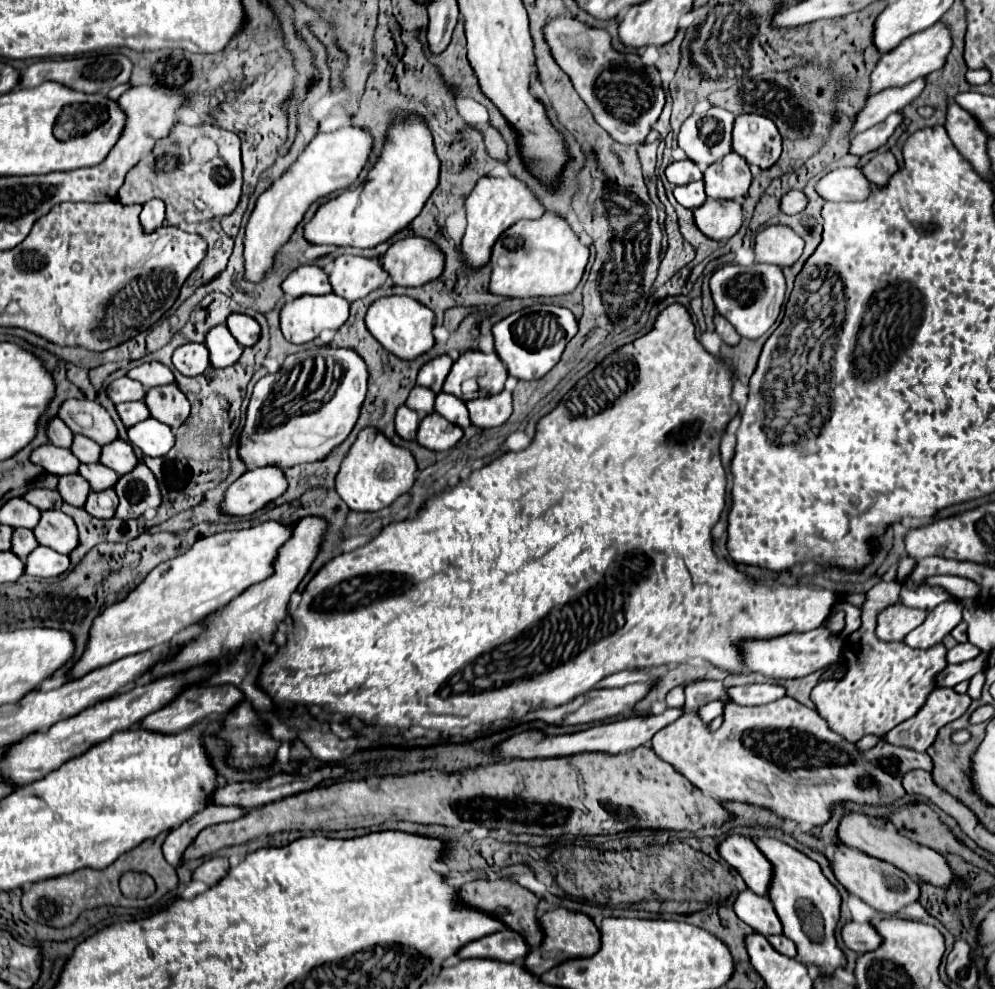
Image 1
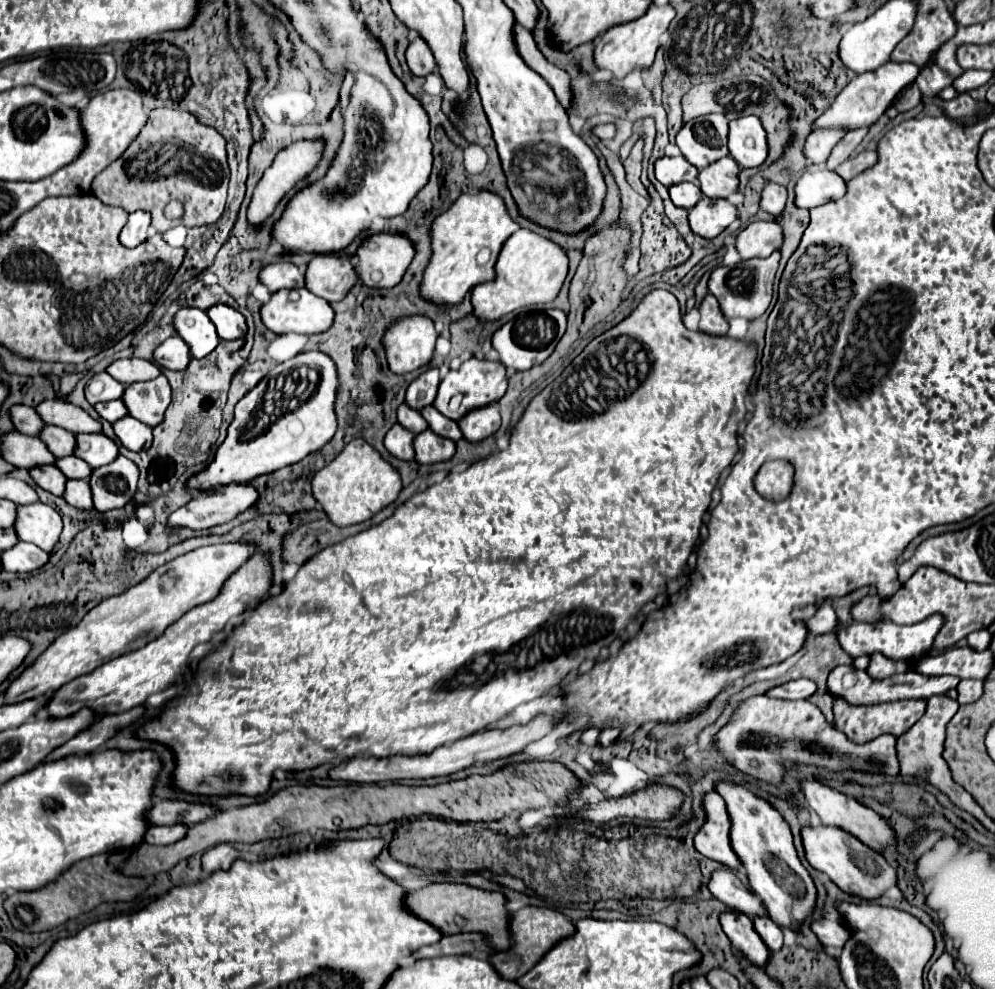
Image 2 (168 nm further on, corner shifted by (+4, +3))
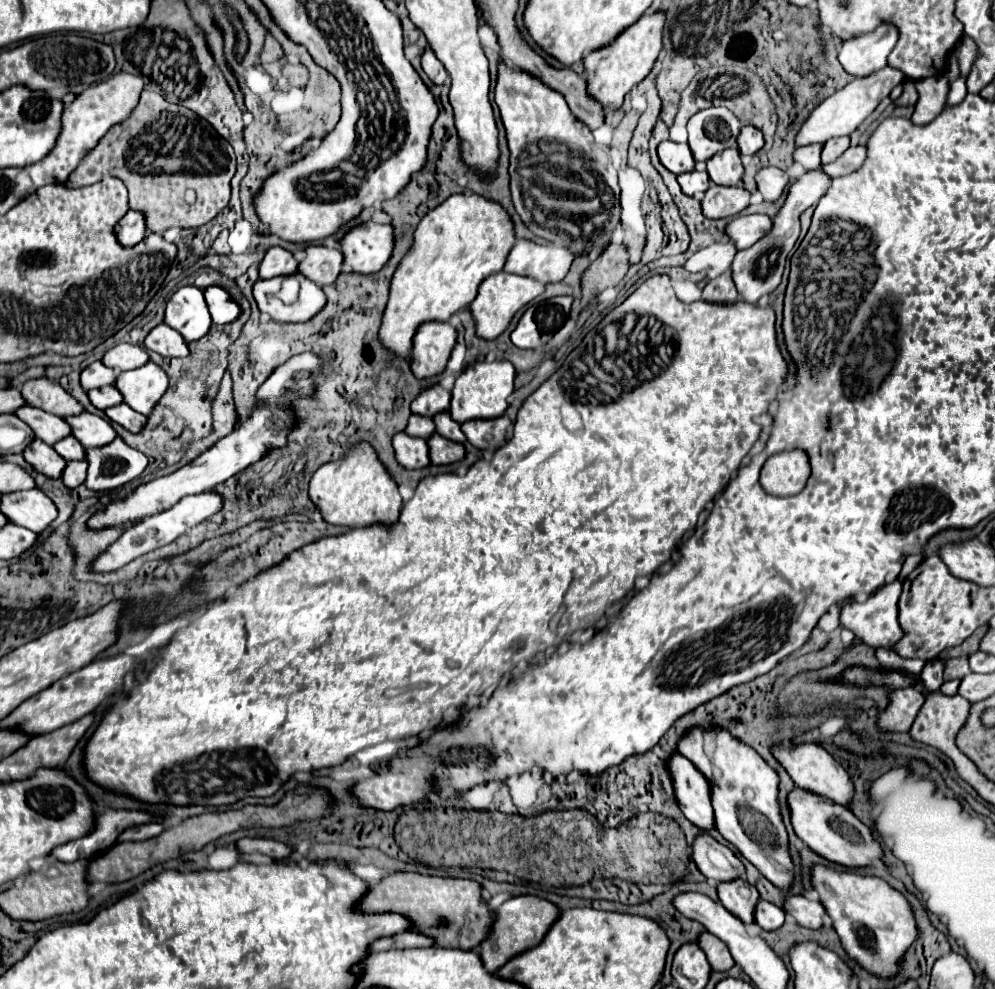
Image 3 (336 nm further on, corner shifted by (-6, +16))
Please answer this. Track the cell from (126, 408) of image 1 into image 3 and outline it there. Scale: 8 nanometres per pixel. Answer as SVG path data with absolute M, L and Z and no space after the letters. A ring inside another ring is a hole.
M104 386L104 388L98 388L98 390L90 390L88 396L90 396L90 402L100 410L106 410L106 408L122 402L122 396L120 396L116 386Z

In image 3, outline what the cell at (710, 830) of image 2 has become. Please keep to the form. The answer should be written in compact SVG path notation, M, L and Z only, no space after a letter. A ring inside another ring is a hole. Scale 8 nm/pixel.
M674 754L668 762L668 768L674 778L676 800L684 816L696 824L700 830L714 830L714 814L712 814L712 786L708 778L682 754Z

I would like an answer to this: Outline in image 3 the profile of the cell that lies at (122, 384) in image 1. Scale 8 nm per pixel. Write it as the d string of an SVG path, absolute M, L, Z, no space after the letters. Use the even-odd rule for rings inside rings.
M92 362L80 374L80 382L82 382L84 390L94 390L94 388L102 388L102 386L114 384L116 376L118 376L118 372L114 368L108 368L102 362Z

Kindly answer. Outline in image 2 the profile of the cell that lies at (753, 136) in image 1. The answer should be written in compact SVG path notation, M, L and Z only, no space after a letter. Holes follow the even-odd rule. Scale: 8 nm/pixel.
M742 117L730 121L728 149L732 159L742 167L760 167L766 159L766 131L758 117Z

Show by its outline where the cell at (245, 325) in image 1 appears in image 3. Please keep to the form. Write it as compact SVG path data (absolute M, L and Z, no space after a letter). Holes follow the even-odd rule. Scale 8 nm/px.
M210 286L204 290L206 304L210 308L214 324L232 324L236 316L240 316L240 306L228 296L228 292L220 286Z

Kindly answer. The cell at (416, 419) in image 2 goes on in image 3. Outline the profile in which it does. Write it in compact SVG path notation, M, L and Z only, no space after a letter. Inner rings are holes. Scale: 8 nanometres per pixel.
M410 414L410 420L408 420L408 434L410 436L420 436L420 438L430 438L434 434L434 424L432 420L428 420L428 416L416 416L416 414Z

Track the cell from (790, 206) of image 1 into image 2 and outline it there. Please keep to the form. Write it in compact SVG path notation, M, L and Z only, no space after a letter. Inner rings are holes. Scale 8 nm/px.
M778 183L764 185L762 197L760 197L760 209L768 211L772 215L780 215L784 205L786 205L786 187L782 187Z

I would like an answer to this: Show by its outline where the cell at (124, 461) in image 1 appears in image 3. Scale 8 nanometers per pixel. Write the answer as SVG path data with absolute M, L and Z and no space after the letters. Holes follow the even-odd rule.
M90 412L72 416L68 422L72 426L72 436L76 436L84 448L102 448L102 444L110 444L118 436L108 420Z

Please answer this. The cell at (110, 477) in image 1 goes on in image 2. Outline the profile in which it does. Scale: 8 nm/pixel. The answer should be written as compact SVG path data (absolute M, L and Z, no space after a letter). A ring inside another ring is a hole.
M66 455L66 457L58 457L54 461L54 465L68 477L68 479L86 479L90 477L90 465L86 465L86 461L74 457L74 455Z

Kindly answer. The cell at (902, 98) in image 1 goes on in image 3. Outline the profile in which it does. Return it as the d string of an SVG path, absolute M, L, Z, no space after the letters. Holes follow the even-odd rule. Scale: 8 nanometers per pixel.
M808 144L804 148L798 148L794 152L794 160L800 162L806 170L818 168L820 166L820 152L822 152L824 144Z

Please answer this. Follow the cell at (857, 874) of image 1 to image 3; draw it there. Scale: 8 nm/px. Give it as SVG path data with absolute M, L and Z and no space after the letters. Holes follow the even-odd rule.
M794 788L794 792L788 796L788 802L792 810L794 832L822 858L846 868L866 868L872 866L872 860L882 860L884 850L880 842L872 836L872 830L864 822L860 822L848 808L802 788Z

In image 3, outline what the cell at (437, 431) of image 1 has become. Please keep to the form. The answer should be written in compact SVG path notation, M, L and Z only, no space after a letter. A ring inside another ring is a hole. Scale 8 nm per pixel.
M434 432L432 438L428 438L430 446L430 460L432 464L450 464L464 458L464 444L456 444L454 440L444 440L438 432Z

